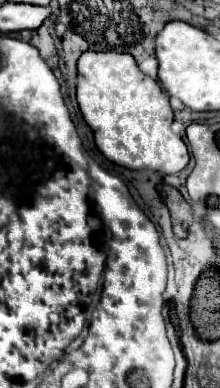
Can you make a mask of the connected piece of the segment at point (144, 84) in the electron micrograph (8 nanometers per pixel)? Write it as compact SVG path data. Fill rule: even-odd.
M83 52L79 58L77 102L81 114L95 134L99 152L129 170L155 170L177 174L189 164L185 142L171 130L173 110L169 98L147 74L143 74L131 54Z

